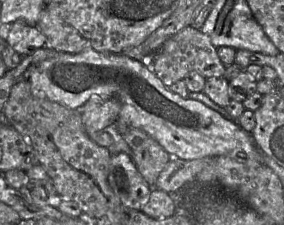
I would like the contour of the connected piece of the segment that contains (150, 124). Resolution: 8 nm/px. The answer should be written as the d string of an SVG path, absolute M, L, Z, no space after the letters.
M94 50L77 54L59 53L35 66L29 74L28 81L37 97L70 109L80 108L93 98L116 97L121 102L119 120L146 132L170 154L171 158L193 160L224 155L236 160L261 161L264 157L251 134L244 131L236 120L224 118L198 100L173 93L157 77L147 61L135 60L126 54L101 53Z

